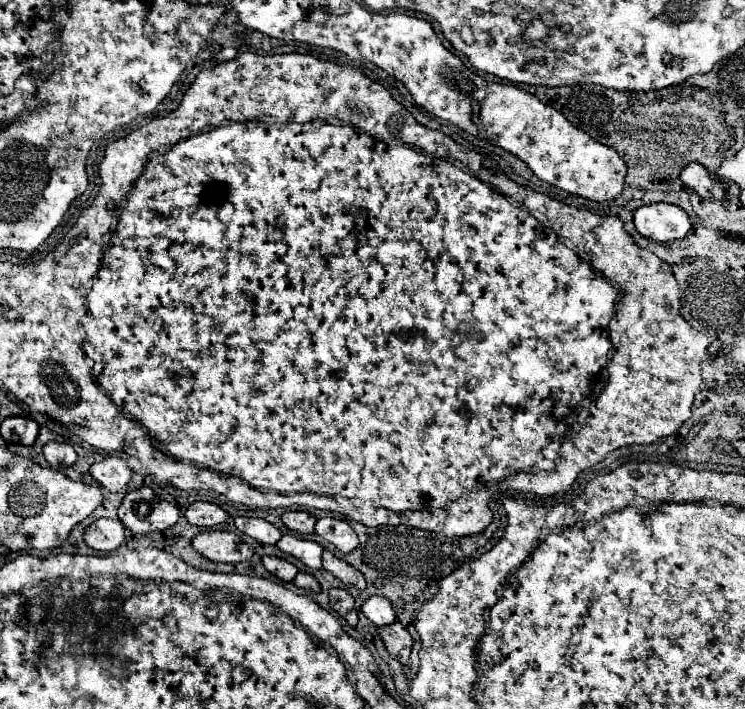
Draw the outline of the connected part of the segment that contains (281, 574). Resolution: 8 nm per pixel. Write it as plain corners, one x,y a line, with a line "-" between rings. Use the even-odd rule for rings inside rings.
262,557
262,563
272,575
276,575
282,581
292,581
294,575
298,573
298,569
290,561
280,559
280,557

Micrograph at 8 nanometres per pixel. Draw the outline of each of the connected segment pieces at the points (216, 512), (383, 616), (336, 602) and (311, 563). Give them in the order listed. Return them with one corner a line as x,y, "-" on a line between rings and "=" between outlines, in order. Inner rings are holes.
198,501
198,503
192,503
188,509
186,509
186,519
190,525
196,525
196,527
214,527
216,523
222,523
226,521
228,513
224,509
220,509
218,505
214,503
206,503
206,501
=
374,595
374,597
366,599
364,605
362,605
362,613
364,613
376,627
384,627
384,625
390,625
390,623
396,621
390,601
388,601
386,597
380,597
380,595
=
330,589
328,595
330,595
330,605
332,605
332,609
334,609
340,617
344,617
344,619
348,621
348,625
354,627
354,625
358,623
358,613
356,613
354,597
352,597
348,591
344,591
344,589
=
282,535
276,547
296,559
300,559
310,569
322,569
322,547
316,541
298,539
294,535

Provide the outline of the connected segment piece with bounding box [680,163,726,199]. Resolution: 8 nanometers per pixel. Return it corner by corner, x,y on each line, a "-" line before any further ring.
688,163
680,175
682,183
692,187
702,199
722,199
726,195
724,185
708,175
708,171
698,163

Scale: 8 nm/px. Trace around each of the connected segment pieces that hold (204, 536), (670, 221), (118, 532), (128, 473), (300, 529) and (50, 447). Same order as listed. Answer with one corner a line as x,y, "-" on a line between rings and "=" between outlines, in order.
202,531
192,539
192,547
218,563
240,563
254,555
254,547
230,531
=
654,203
636,209
634,225
640,235
658,243
682,239
692,227
688,213
670,203
=
98,519
84,529
84,541
96,551
114,551
124,541
124,525
118,519
=
104,457
102,461
98,461
90,467
90,475
104,489
116,493
116,491
122,491
128,487
128,481
132,477
132,469
120,457
=
286,511
286,513
282,513
280,519
288,529
292,529
296,533
312,533
314,523
316,523
316,517
306,511
=
50,441
44,445
42,453
52,467
68,467
68,465
74,465
74,461
76,461
76,451
68,443

